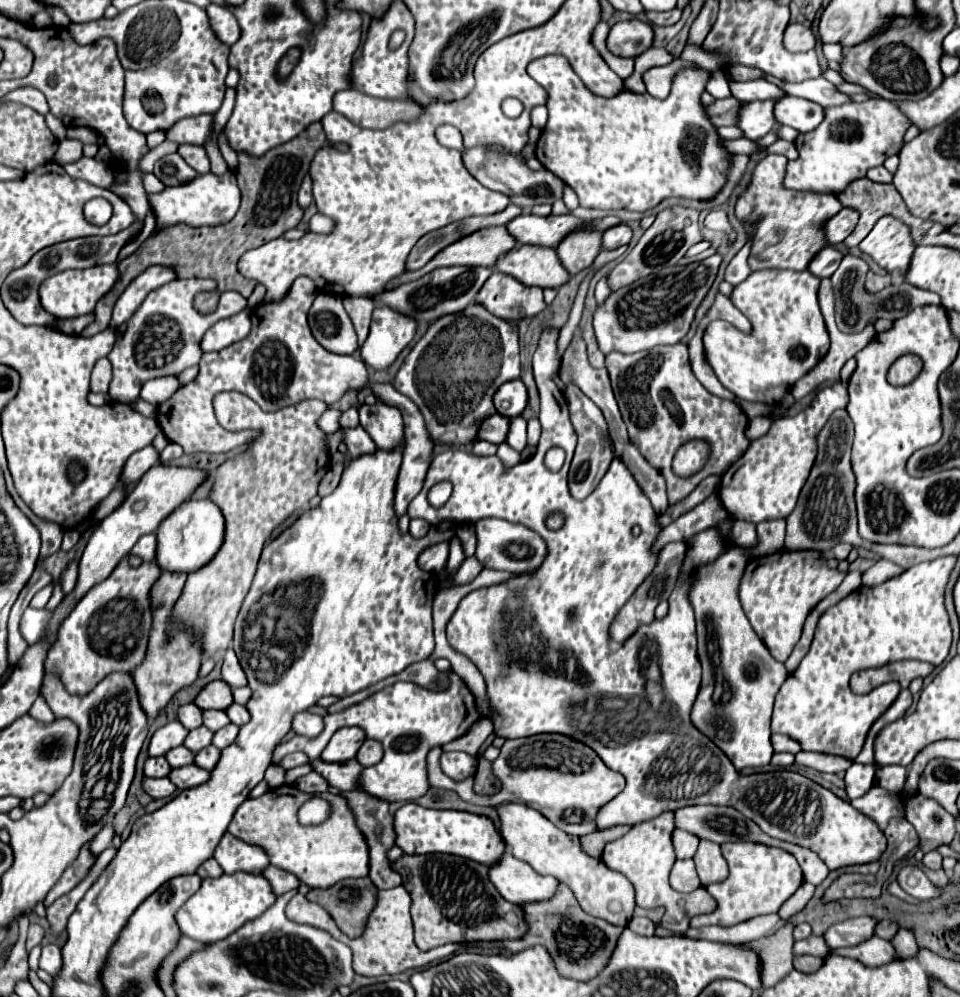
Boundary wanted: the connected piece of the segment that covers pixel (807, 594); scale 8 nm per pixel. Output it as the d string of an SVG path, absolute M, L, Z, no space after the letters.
M814 549L800 553L774 553L748 561L740 583L742 609L752 629L764 641L768 651L772 651L776 661L784 663L790 657L808 613L818 605L818 601L832 593L842 579L844 575L838 569L830 569L824 555Z

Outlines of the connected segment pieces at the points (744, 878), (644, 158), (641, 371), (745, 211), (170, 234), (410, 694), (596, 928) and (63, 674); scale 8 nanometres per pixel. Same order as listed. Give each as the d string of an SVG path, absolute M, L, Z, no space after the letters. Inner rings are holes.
M736 841L736 843L722 845L722 855L728 861L730 877L722 883L706 885L706 891L718 901L718 909L710 915L700 917L700 927L704 925L734 927L756 915L778 913L782 903L788 897L792 897L804 881L798 861L790 853L776 847Z
M562 55L532 61L528 75L548 91L550 117L540 137L544 157L540 157L540 141L536 157L576 191L580 207L646 211L672 195L710 199L726 183L728 151L720 145L714 125L706 121L700 101L708 71L680 71L678 83L664 101L632 91L610 99L594 97Z
M684 343L660 345L654 347L652 351L640 351L634 355L610 353L606 357L606 367L612 379L616 401L620 405L622 419L628 427L630 441L634 441L642 457L652 467L656 467L666 479L670 505L692 493L694 487L704 477L722 475L748 449L750 441L744 435L748 425L746 415L740 411L740 407L734 401L720 399L702 387L702 383L694 377L690 369L688 349ZM694 439L702 439L708 443L710 457L698 475L678 477L672 471L674 453L680 449L680 445Z
M768 153L754 169L752 181L736 201L736 217L744 223L756 223L756 235L748 265L752 271L758 269L792 269L804 271L812 257L826 247L822 223L842 209L842 203L832 193L816 191L790 191L782 189L784 169L788 159L784 155Z
M314 123L306 131L302 131L294 141L288 141L282 147L270 149L270 153L266 153L260 159L248 157L246 153L238 153L238 161L240 161L238 185L242 189L242 205L236 217L216 227L172 225L172 227L156 229L146 241L142 241L142 245L130 257L118 261L120 281L114 285L114 289L106 297L102 297L102 301L98 303L98 309L94 311L94 321L80 335L90 337L104 331L110 323L110 315L116 299L124 293L130 281L138 277L142 271L146 271L150 265L172 267L178 279L190 279L190 277L214 279L222 291L238 291L242 297L248 299L254 287L258 285L258 281L246 279L238 273L236 269L238 259L246 251L282 237L288 229L294 229L300 223L302 209L296 201L296 193L300 189L304 175L308 173L310 161L314 159L316 151L326 145L328 141L326 141L322 123Z
M450 673L450 687L446 691L428 691L414 683L394 683L390 687L384 687L376 693L372 693L368 699L340 711L324 717L324 733L318 737L300 737L294 735L288 741L282 741L274 749L274 759L282 759L282 755L294 753L298 749L314 749L314 743L326 743L326 739L332 737L336 729L342 727L360 727L364 729L368 739L378 739L384 747L384 757L372 766L365 768L358 777L358 789L368 793L370 797L382 799L382 801L414 801L416 797L422 797L426 793L428 777L426 777L426 753L428 749L436 745L450 743L458 739L462 733L468 731L468 727L480 719L476 699L470 693L470 689L464 685L464 681Z
M564 883L558 885L554 897L546 899L546 901L532 901L532 903L524 903L520 905L528 931L524 937L520 939L504 939L502 947L510 953L514 951L522 951L528 949L530 945L546 945L546 949L550 949L550 955L554 957L558 971L562 975L574 977L578 981L590 981L592 977L598 975L600 969L604 969L606 961L610 959L610 953L614 951L614 945L622 933L622 927L610 925L606 921L594 919L588 913L582 911L582 907L578 905L574 893L570 887L566 887Z
M124 557L110 577L94 585L62 621L58 639L46 657L46 671L58 673L68 693L86 695L108 673L134 671L142 663L152 621L148 591L158 573L160 567L154 561L130 567Z

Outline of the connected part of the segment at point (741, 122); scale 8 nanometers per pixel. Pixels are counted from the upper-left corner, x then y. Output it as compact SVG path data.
M750 101L740 107L736 125L746 139L756 141L774 127L776 121L772 115L772 107L774 101Z

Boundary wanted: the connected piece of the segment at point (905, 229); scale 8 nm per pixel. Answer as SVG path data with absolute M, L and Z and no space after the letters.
M882 217L868 237L858 245L886 271L906 271L914 253L910 227L894 217Z

